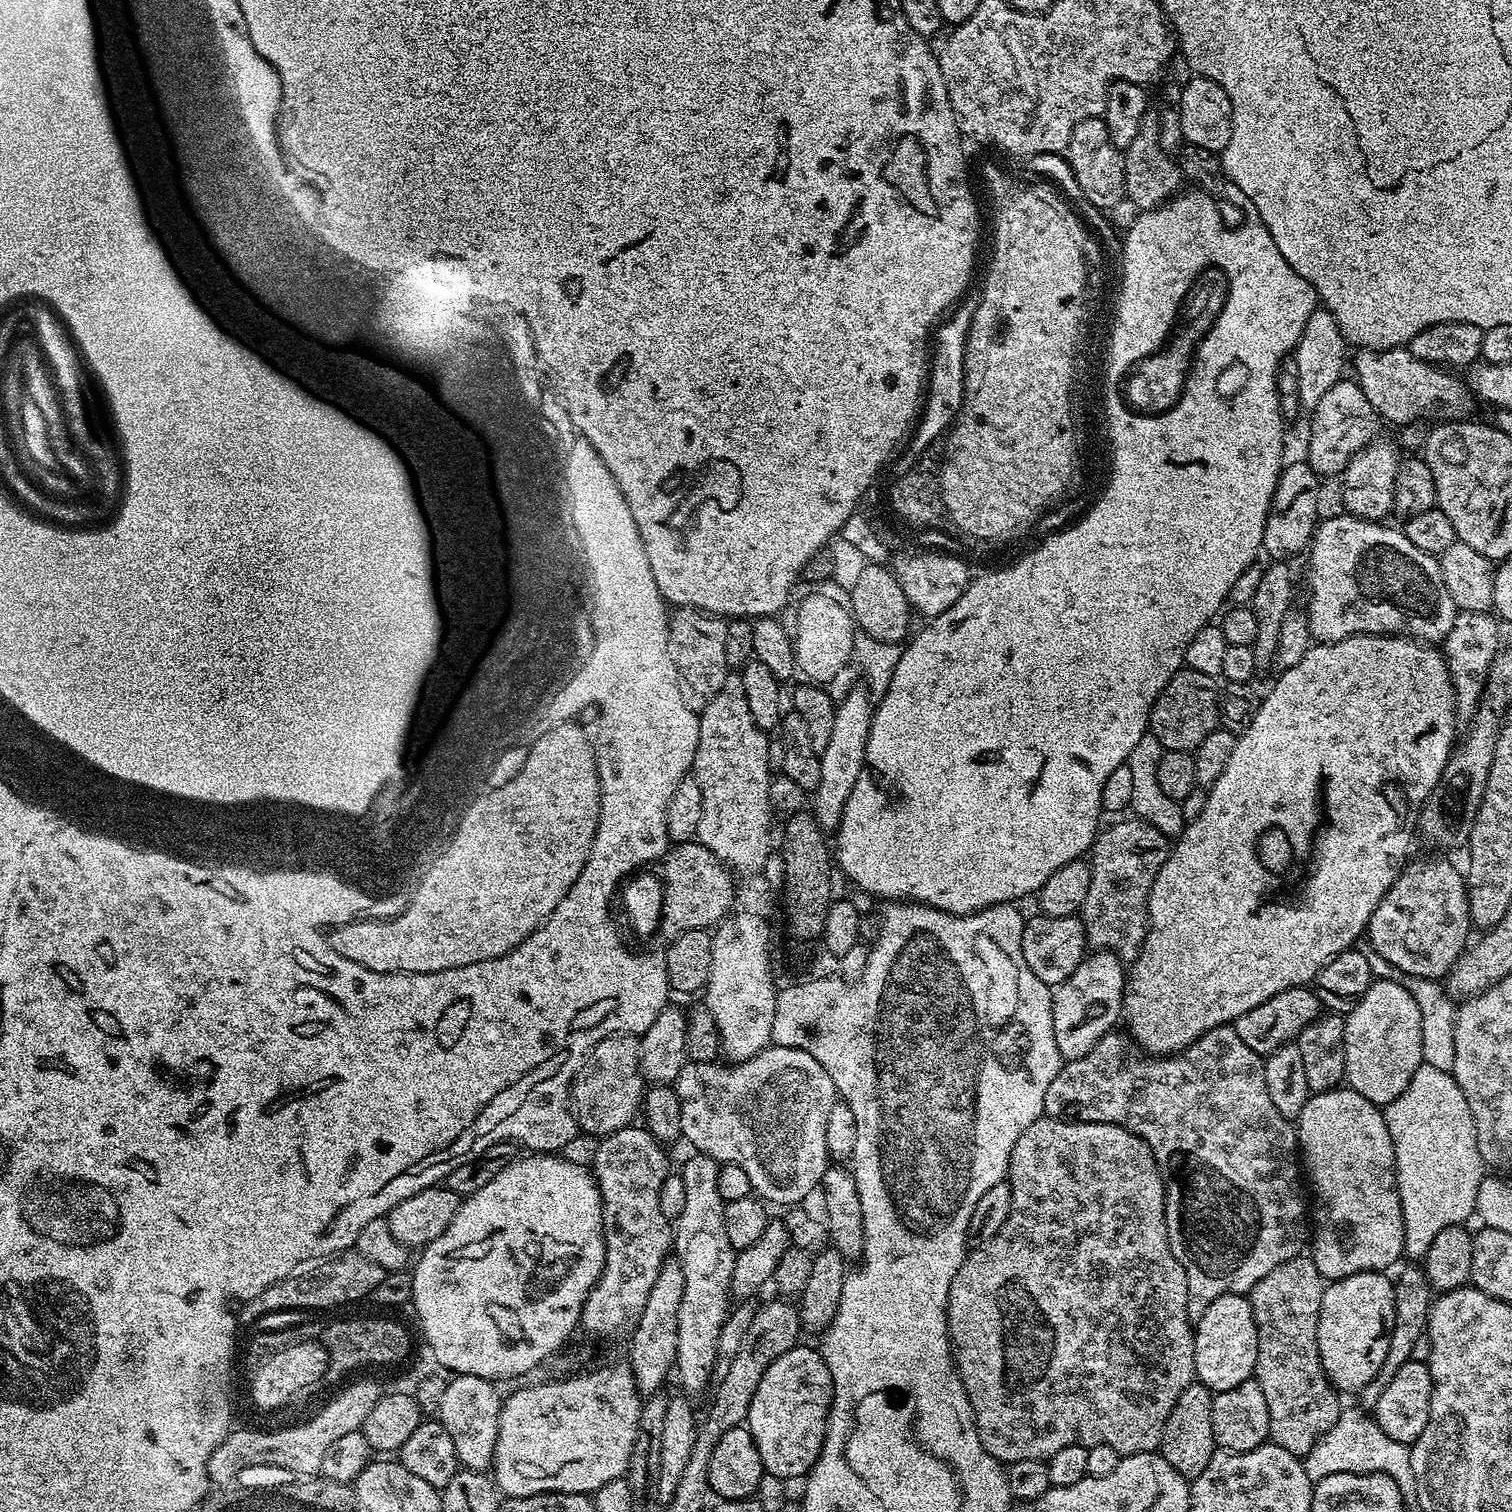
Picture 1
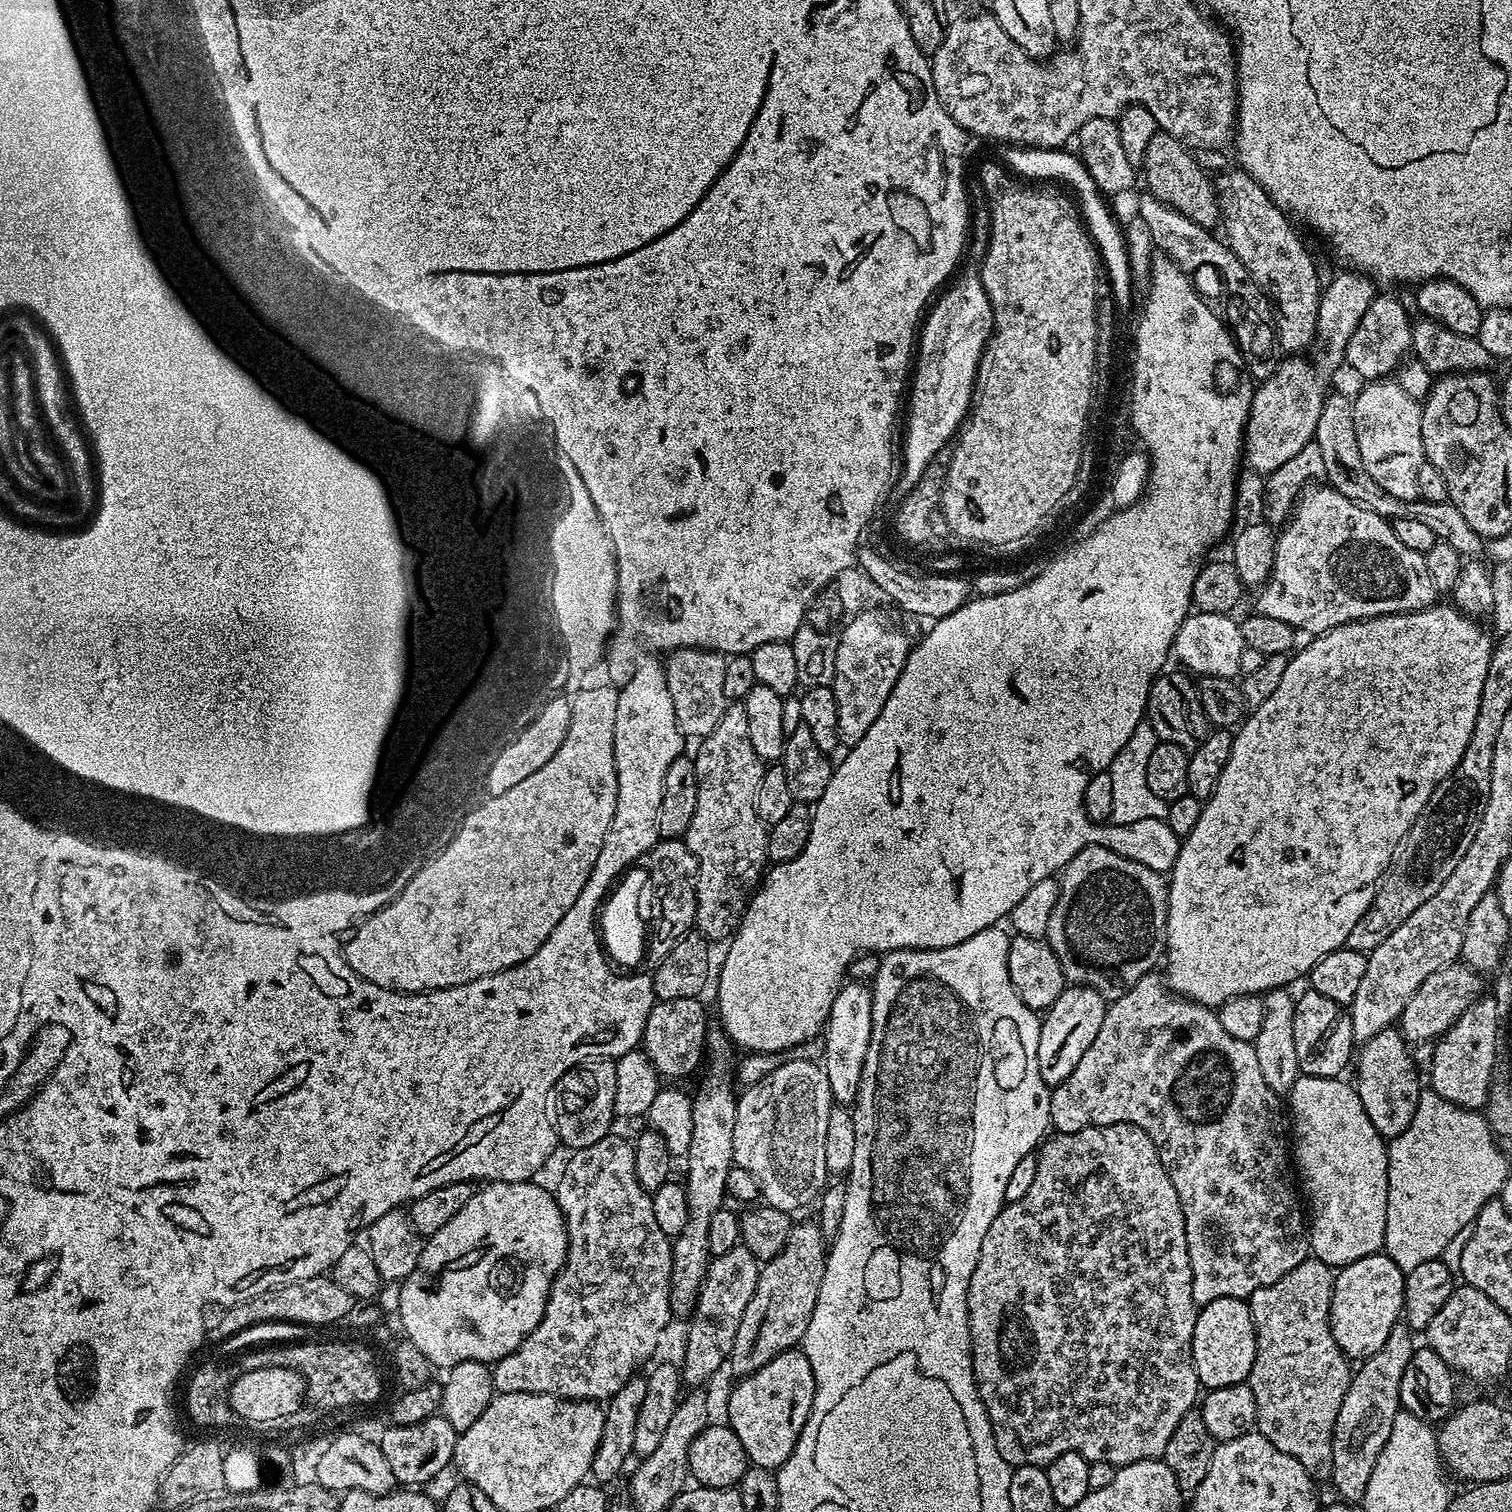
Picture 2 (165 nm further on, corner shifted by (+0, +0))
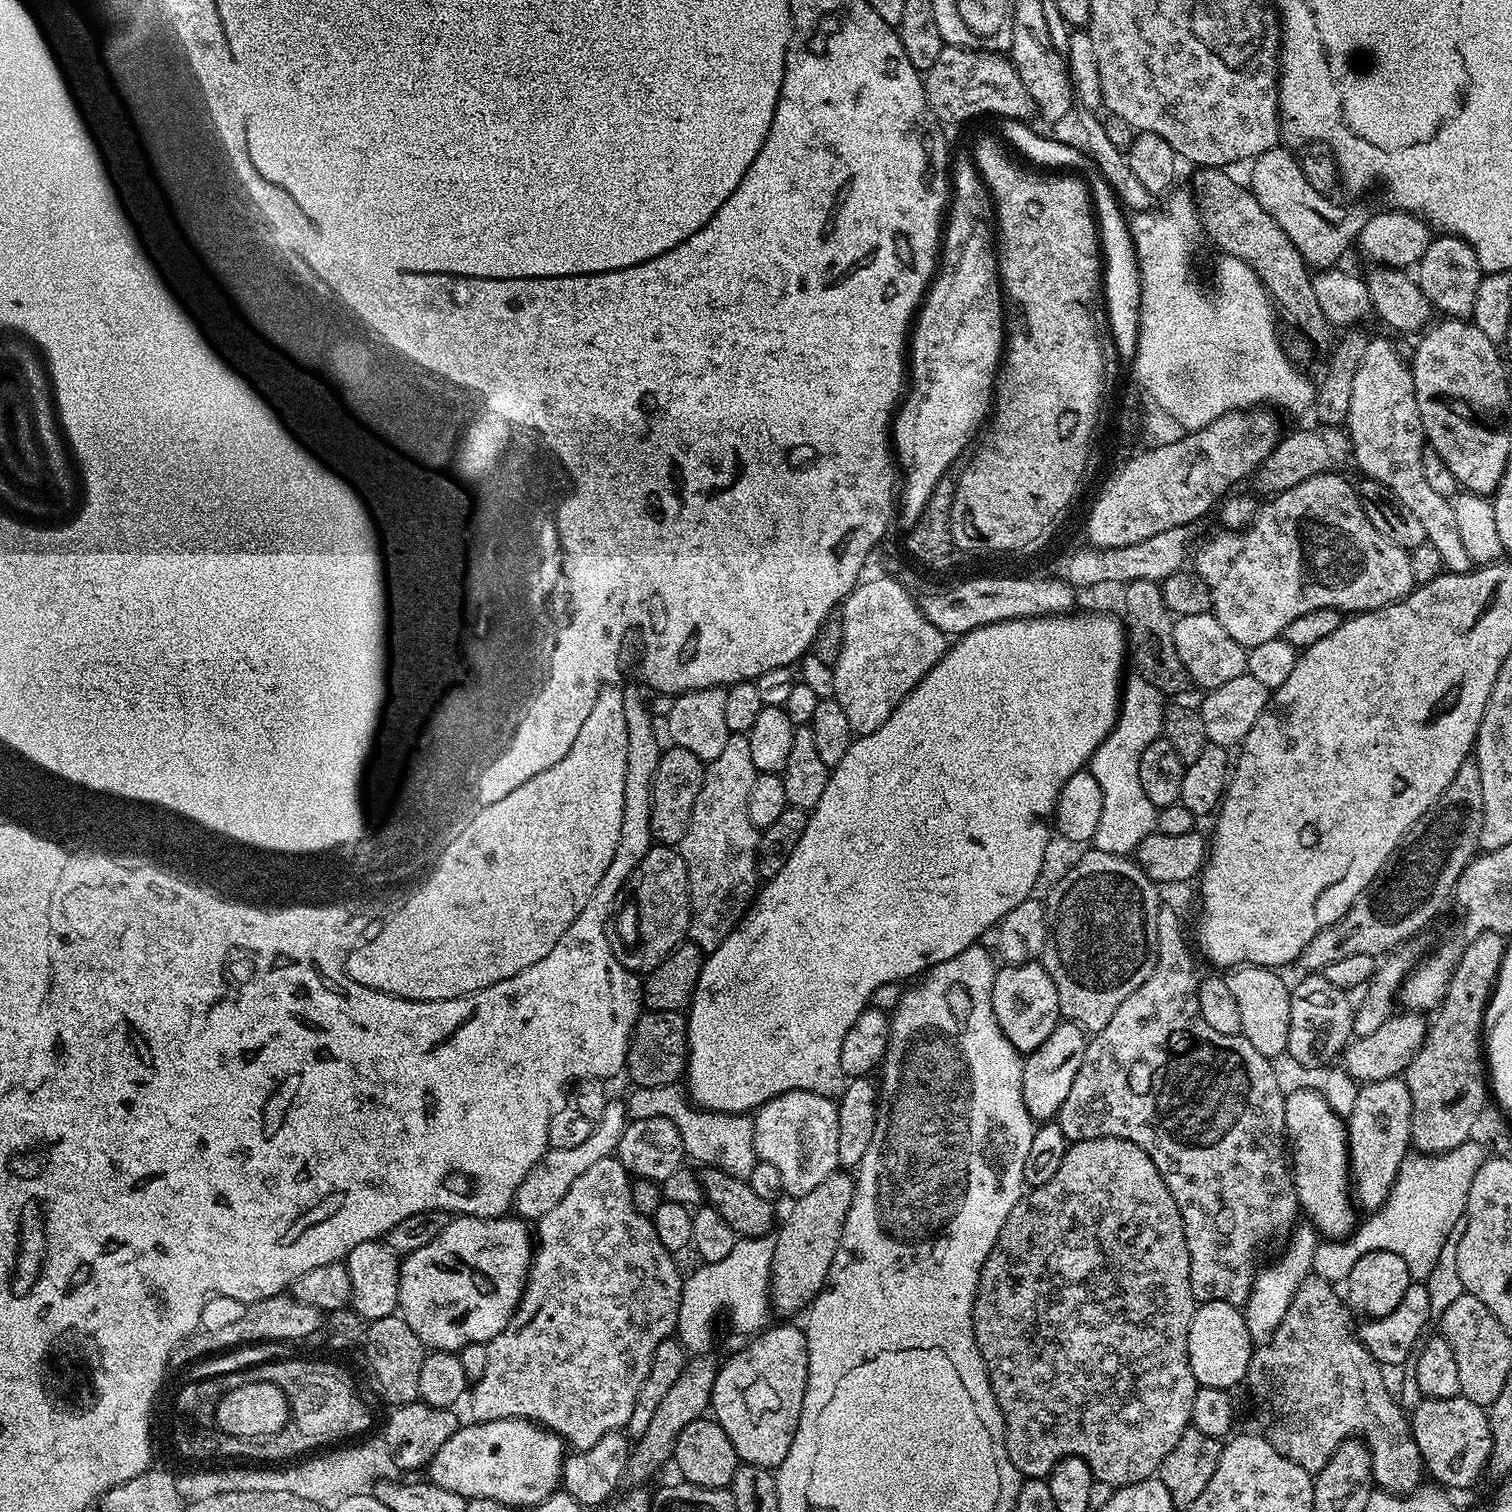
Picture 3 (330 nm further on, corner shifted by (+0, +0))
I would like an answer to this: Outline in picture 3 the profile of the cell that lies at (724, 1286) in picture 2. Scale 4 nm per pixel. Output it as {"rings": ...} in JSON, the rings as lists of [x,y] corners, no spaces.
{"rings":[[[696,1354],[685,1363],[682,1374],[678,1374],[678,1382],[670,1386],[669,1392],[658,1402],[658,1410],[654,1410],[650,1423],[646,1425],[646,1434],[635,1441],[634,1447],[628,1453],[627,1479],[633,1480],[633,1485],[640,1486],[643,1480],[648,1480],[664,1463],[672,1460],[672,1451],[676,1445],[678,1434],[690,1426],[690,1422],[701,1419],[709,1411],[712,1402],[712,1387],[718,1367],[718,1360],[709,1354]]]}

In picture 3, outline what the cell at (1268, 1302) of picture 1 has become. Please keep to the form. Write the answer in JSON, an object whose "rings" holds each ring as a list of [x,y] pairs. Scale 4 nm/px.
{"rings":[[[1309,1274],[1300,1283],[1278,1330],[1268,1344],[1252,1353],[1246,1389],[1256,1407],[1256,1420],[1264,1439],[1290,1462],[1313,1474],[1320,1472],[1344,1440],[1362,1438],[1372,1455],[1372,1479],[1383,1491],[1407,1494],[1421,1487],[1425,1479],[1424,1459],[1412,1437],[1409,1417],[1384,1381],[1385,1369],[1365,1350],[1354,1328],[1348,1325],[1350,1309],[1330,1282]]]}

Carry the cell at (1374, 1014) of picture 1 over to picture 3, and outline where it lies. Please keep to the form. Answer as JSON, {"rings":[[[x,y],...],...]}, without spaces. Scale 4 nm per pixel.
{"rings":[[[1395,1076],[1363,1085],[1358,1102],[1354,1102],[1354,1110],[1346,1117],[1346,1127],[1355,1203],[1361,1209],[1381,1208],[1390,1194],[1398,1166],[1402,1166],[1404,1157],[1409,1155],[1412,1142],[1412,1099],[1403,1079]]]}

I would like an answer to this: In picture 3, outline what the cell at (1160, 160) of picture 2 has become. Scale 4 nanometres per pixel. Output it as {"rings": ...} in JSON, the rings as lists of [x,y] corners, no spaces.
{"rings":[[[1200,168],[1197,173],[1190,188],[1194,193],[1196,211],[1200,214],[1203,235],[1207,239],[1209,236],[1221,248],[1219,251],[1223,255],[1246,262],[1246,266],[1258,274],[1275,307],[1281,313],[1286,312],[1300,327],[1299,335],[1309,345],[1317,344],[1327,349],[1334,340],[1334,326],[1326,314],[1322,314],[1322,306],[1318,306],[1318,297],[1314,295],[1312,285],[1313,273],[1302,254],[1274,218],[1258,204],[1249,187],[1238,186],[1238,182],[1231,180],[1223,168]]]}

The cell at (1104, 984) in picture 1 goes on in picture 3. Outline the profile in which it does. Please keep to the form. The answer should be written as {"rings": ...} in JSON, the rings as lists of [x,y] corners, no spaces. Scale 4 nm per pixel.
{"rings":[[[1061,1022],[1056,1029],[1038,1046],[1038,1050],[1027,1053],[1023,1057],[1024,1069],[1022,1070],[1022,1098],[1026,1102],[1026,1110],[1032,1115],[1033,1121],[1048,1122],[1059,1113],[1062,1102],[1066,1102],[1066,1094],[1070,1094],[1070,1085],[1074,1083],[1074,1074],[1078,1074],[1078,1066],[1082,1066],[1082,1058],[1088,1049],[1089,1037],[1084,1029],[1071,1022]]]}

